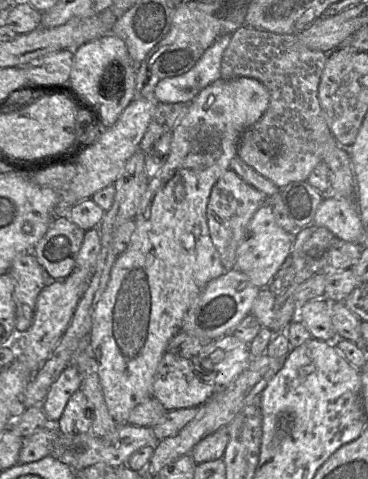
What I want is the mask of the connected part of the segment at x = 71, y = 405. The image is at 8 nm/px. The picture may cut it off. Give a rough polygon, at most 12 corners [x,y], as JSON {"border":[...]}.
{"border":[[79,389],[69,399],[57,429],[91,431],[89,401]]}

